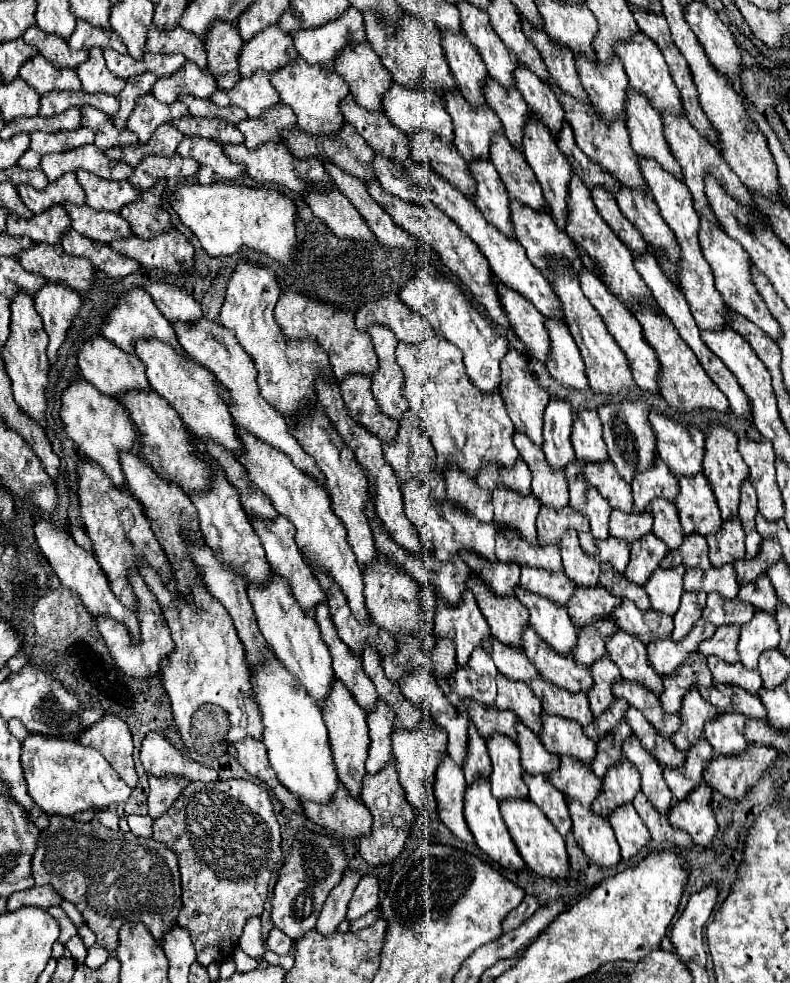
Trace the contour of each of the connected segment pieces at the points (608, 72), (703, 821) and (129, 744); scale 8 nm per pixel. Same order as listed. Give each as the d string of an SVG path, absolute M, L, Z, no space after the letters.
M575 56L575 68L597 112L605 120L623 118L623 100L629 80L625 76L625 68L619 56L613 56L609 64L595 64L585 56Z
M699 784L695 792L687 794L687 798L673 802L669 808L669 822L673 828L687 830L693 842L709 846L717 832L717 822L711 810L711 788Z
M105 716L101 722L89 726L81 736L79 742L85 746L97 748L113 770L119 774L121 780L127 782L129 788L137 786L137 772L133 764L133 740L127 724L117 716Z

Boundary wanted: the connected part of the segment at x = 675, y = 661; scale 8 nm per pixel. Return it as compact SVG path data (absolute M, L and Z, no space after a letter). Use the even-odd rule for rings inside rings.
M699 620L691 632L679 640L673 642L671 638L661 638L661 640L651 640L647 644L647 652L649 652L649 662L651 666L659 672L659 674L671 674L679 664L683 664L683 660L707 638L711 638L715 634L715 626L707 620Z

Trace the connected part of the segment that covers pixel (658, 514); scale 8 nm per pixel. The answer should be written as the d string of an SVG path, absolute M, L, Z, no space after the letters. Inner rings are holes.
M663 498L653 500L653 504L651 504L651 514L653 514L653 518L655 518L653 534L659 536L659 538L669 546L669 550L679 548L679 544L683 542L685 534L683 534L683 530L681 530L675 504L673 504L673 502L667 502L667 500L663 500Z

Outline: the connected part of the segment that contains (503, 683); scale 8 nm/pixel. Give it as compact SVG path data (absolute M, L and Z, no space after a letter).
M497 674L495 706L499 710L515 712L527 728L531 728L535 734L539 734L541 700L531 692L531 688L525 682L513 682L513 680L507 680L503 674Z

